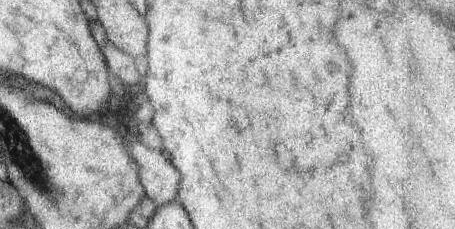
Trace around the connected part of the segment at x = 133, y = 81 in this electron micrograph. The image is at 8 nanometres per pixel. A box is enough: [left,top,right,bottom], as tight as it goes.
[89,21,143,86]

